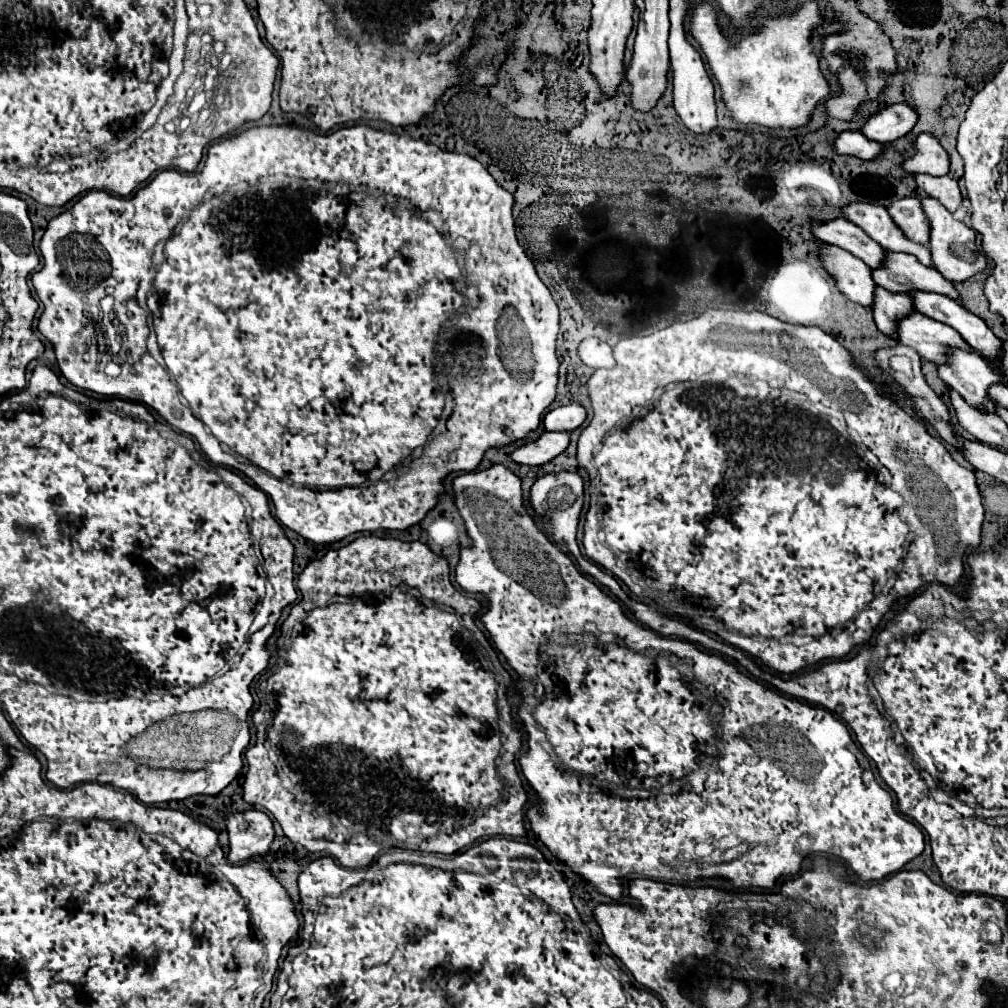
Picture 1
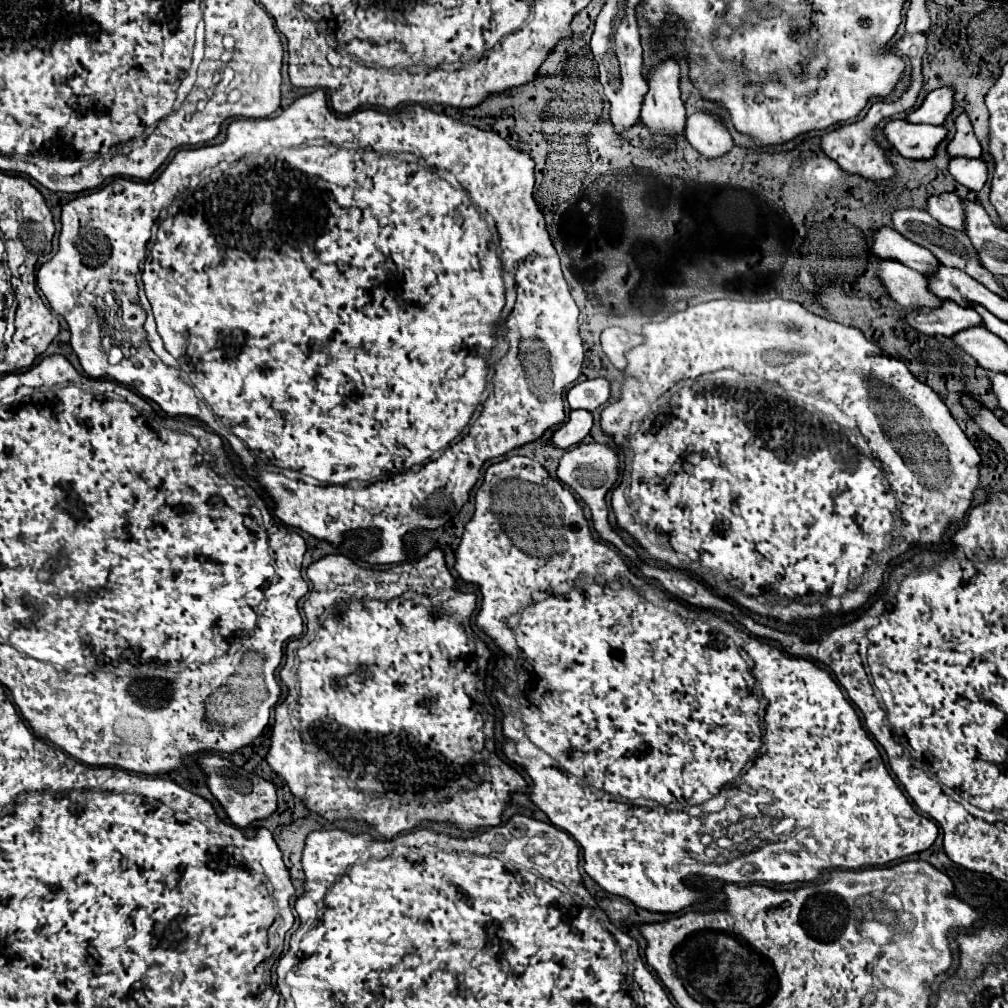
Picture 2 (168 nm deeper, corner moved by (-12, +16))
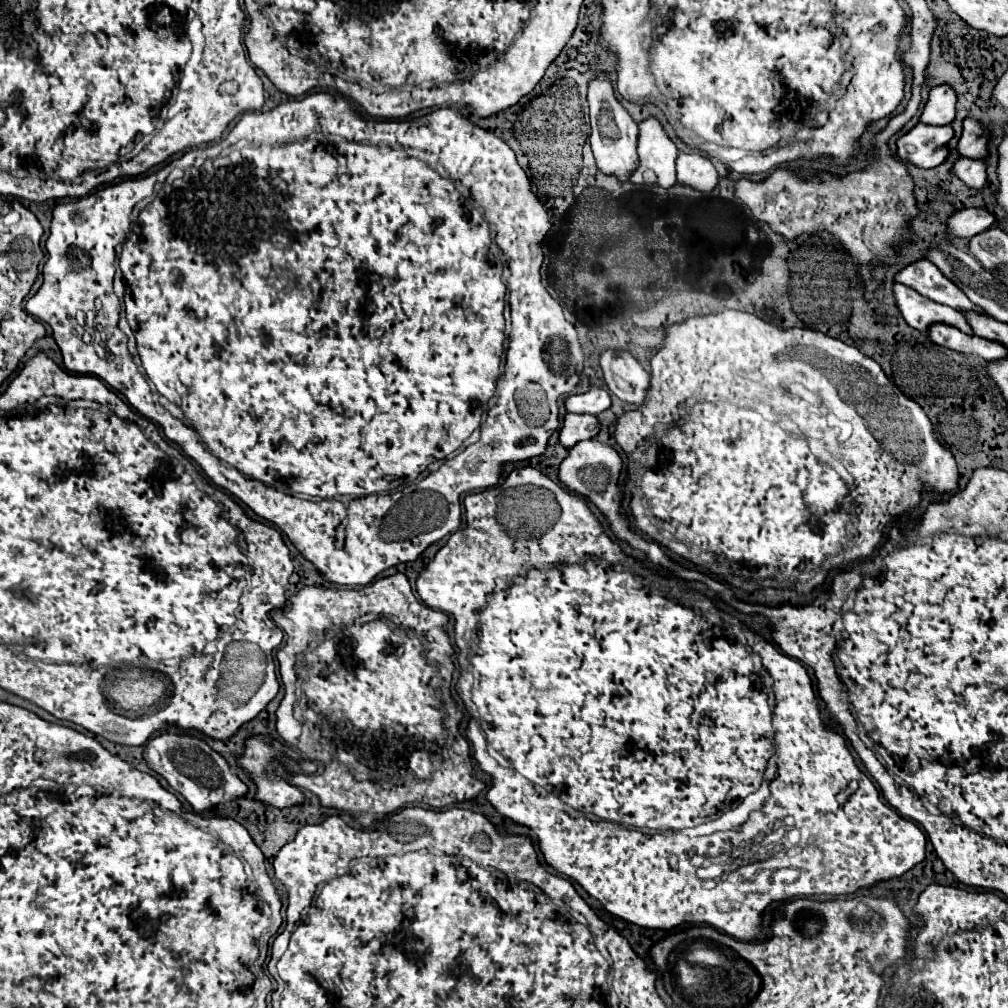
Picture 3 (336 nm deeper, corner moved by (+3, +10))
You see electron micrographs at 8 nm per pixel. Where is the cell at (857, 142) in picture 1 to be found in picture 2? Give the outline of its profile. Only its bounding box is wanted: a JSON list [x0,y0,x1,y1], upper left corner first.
[885,120,947,160]

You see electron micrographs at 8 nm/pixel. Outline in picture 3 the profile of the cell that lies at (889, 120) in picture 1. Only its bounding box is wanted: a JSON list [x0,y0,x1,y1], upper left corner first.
[920,86,956,126]

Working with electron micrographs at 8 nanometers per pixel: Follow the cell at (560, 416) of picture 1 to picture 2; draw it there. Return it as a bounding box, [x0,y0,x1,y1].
[569,378,611,410]

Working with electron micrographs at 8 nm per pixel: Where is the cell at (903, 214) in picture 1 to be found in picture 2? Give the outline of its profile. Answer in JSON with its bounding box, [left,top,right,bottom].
[927,194,965,230]

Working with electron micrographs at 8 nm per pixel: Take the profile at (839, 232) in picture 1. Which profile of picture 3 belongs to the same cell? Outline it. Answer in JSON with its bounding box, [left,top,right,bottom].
[894,260,982,312]

